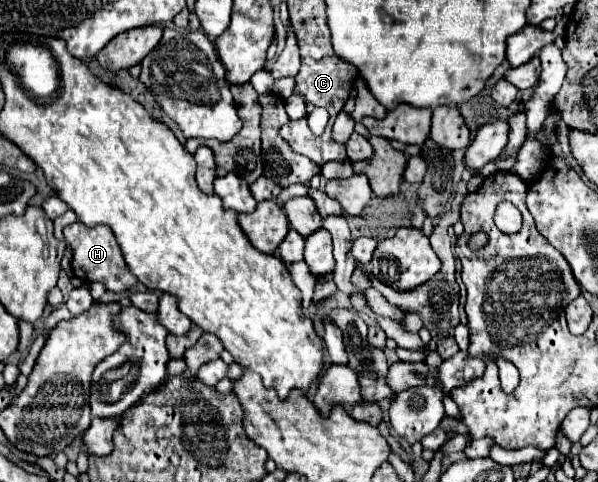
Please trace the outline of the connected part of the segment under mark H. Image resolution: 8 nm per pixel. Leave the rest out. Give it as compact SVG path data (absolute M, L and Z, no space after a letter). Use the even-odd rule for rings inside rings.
M78 221L74 225L64 227L64 237L72 245L72 251L74 251L74 255L72 255L72 271L74 271L74 275L78 279L82 279L86 283L100 281L100 283L106 285L108 291L114 291L114 293L124 293L136 283L134 275L126 267L120 245L116 243L116 237L114 237L110 227L106 227L106 225L84 227L84 223Z

